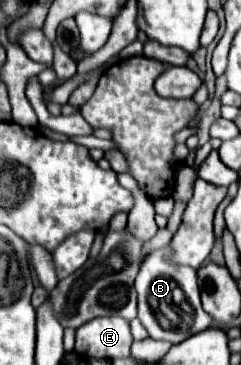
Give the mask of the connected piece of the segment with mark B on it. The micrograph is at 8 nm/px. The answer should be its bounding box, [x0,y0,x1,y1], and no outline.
[136,247,210,343]

